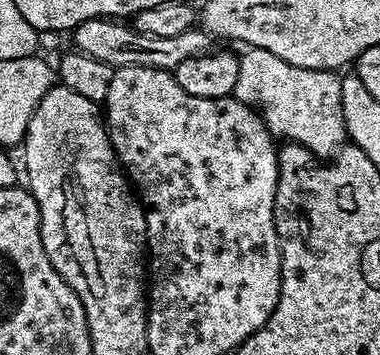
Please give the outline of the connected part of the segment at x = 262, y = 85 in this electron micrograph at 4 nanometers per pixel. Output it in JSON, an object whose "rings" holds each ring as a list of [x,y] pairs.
{"rings":[[[252,47],[243,52],[233,98],[258,108],[271,135],[283,135],[283,140],[298,143],[319,157],[337,155],[348,139],[340,101],[342,79],[333,71],[288,65],[288,61],[280,61],[276,53],[268,53],[268,49]]]}

